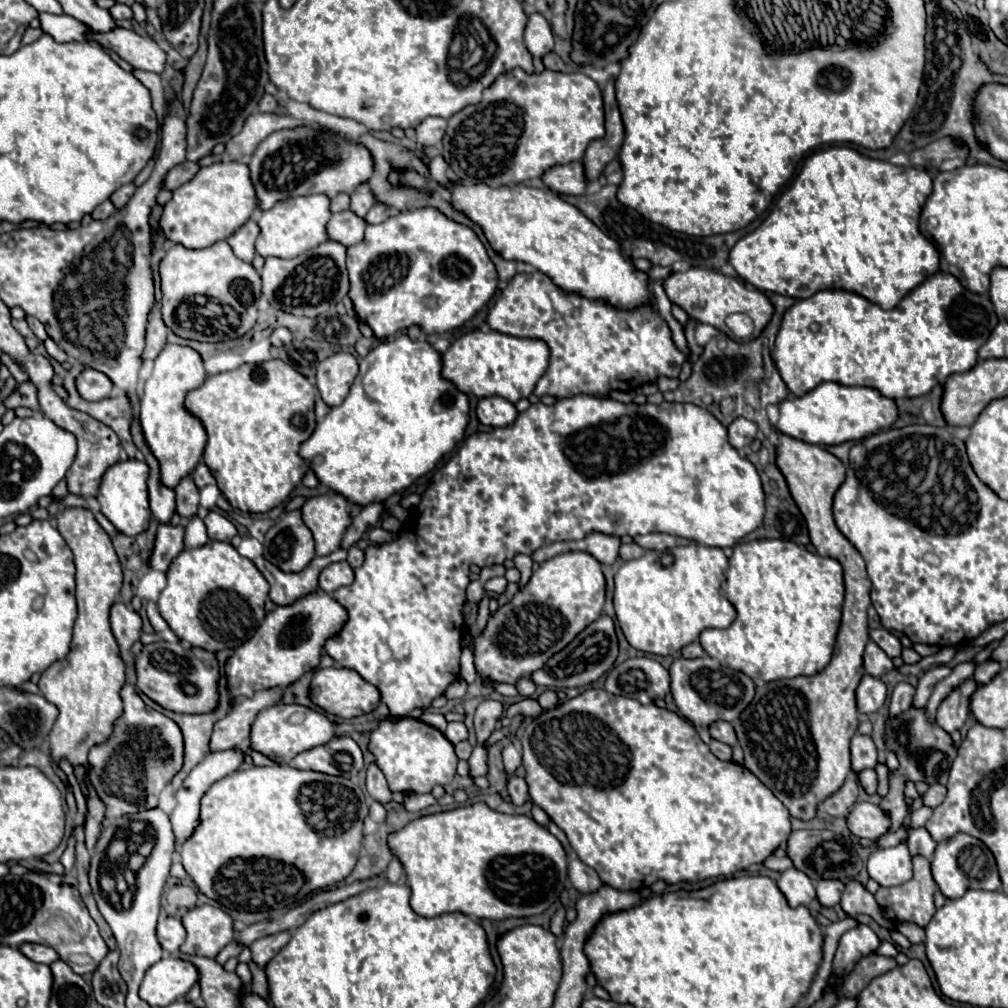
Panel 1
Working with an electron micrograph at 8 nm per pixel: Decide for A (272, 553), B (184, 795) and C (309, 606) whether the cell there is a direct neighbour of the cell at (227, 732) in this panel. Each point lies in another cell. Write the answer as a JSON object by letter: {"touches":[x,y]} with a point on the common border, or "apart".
{"A":"apart","B":{"touches":[222,750]},"C":{"touches":[258,692]}}

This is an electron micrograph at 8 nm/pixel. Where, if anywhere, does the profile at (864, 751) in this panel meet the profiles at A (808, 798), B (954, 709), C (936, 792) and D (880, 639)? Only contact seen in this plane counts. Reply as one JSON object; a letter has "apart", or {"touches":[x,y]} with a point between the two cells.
{"A":{"touches":[850,752]},"B":"apart","C":"apart","D":"apart"}

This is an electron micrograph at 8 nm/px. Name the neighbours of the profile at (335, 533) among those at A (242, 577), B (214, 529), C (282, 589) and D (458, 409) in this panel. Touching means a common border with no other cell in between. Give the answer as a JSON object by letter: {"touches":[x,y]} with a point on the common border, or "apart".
{"A":"apart","B":"apart","C":{"touches":[327,554]},"D":{"touches":[340,494]}}

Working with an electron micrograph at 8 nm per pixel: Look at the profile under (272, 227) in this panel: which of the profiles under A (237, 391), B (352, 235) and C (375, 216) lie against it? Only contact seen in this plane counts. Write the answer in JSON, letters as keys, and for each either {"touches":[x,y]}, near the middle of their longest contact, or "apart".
{"A":"apart","B":{"touches":[325,227]},"C":"apart"}

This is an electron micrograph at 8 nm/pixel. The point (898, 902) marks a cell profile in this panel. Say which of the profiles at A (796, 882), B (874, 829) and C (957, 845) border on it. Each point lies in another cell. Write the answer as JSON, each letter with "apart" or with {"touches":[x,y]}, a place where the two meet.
{"A":"apart","B":"apart","C":{"touches":[932,876]}}

